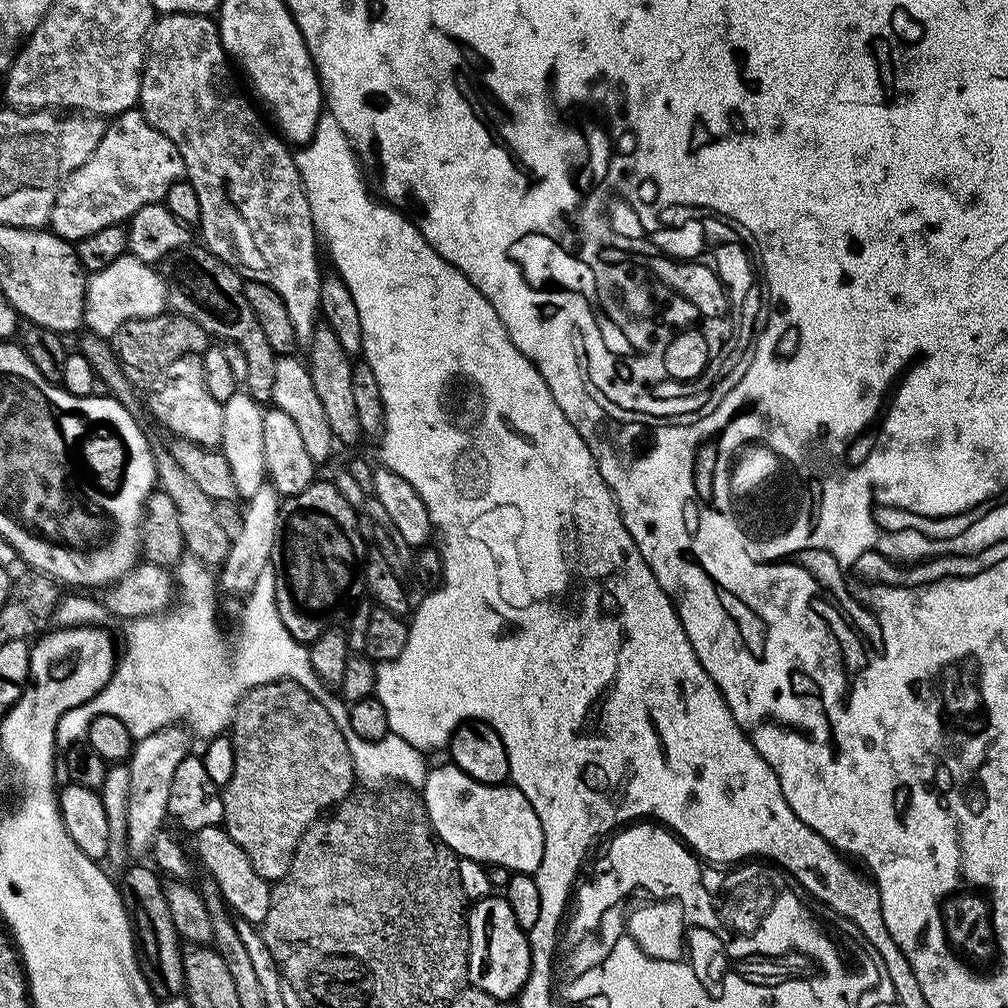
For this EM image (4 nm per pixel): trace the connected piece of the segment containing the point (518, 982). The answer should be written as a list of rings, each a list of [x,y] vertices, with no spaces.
[[[493,894],[471,905],[468,914],[468,984],[499,1000],[515,1001],[530,977],[528,933],[514,922],[514,910],[503,895]]]

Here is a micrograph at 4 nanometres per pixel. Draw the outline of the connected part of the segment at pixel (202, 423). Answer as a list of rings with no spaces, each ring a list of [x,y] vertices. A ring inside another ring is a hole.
[[[199,355],[178,358],[165,369],[158,383],[152,396],[152,412],[172,431],[171,435],[203,448],[215,449],[222,438],[224,406],[213,398],[206,386],[203,359]]]

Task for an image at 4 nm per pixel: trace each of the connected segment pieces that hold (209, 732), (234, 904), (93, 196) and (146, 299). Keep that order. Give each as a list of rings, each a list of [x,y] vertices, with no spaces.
[[[188,554],[185,555],[183,559],[181,559],[180,563],[176,565],[174,569],[174,580],[178,585],[178,600],[180,598],[181,604],[178,606],[176,604],[175,607],[173,607],[170,611],[167,611],[164,615],[161,615],[159,618],[157,618],[155,615],[144,616],[140,619],[133,619],[131,623],[127,625],[129,628],[125,630],[124,636],[126,639],[128,639],[128,645],[126,645],[125,648],[122,648],[122,655],[119,657],[115,672],[113,672],[112,677],[110,677],[110,679],[108,679],[106,682],[104,689],[102,689],[101,692],[99,692],[94,698],[90,698],[82,706],[66,710],[66,714],[60,719],[58,726],[56,727],[57,749],[67,750],[71,748],[72,745],[81,743],[81,741],[87,737],[90,722],[94,722],[94,718],[96,716],[113,716],[114,718],[118,718],[118,722],[122,722],[126,726],[126,730],[130,730],[130,734],[136,740],[146,738],[150,734],[154,734],[163,728],[170,728],[179,725],[181,722],[187,725],[187,727],[191,729],[193,733],[196,731],[198,735],[204,736],[203,738],[218,736],[221,735],[221,733],[223,733],[225,729],[229,727],[229,725],[231,725],[232,715],[234,715],[236,712],[236,704],[239,702],[239,700],[241,700],[242,697],[244,697],[244,693],[249,692],[249,690],[252,688],[257,688],[257,686],[260,684],[273,684],[275,680],[293,680],[295,684],[302,685],[302,687],[305,688],[305,690],[309,692],[311,696],[315,696],[316,700],[321,702],[322,706],[325,706],[326,712],[330,714],[330,718],[332,718],[334,721],[334,726],[336,726],[337,729],[341,731],[342,736],[346,738],[346,746],[350,752],[352,765],[355,768],[357,777],[361,781],[366,780],[368,782],[372,782],[374,780],[388,780],[384,782],[403,784],[405,787],[409,787],[413,790],[422,790],[424,788],[430,768],[429,765],[426,766],[425,760],[427,759],[425,758],[425,755],[417,750],[416,747],[411,746],[410,742],[406,742],[406,740],[399,737],[398,734],[388,732],[385,738],[379,739],[378,742],[374,742],[373,744],[369,744],[364,739],[359,738],[358,734],[356,734],[355,731],[351,729],[350,714],[348,708],[349,703],[344,700],[344,698],[340,696],[340,694],[333,687],[327,686],[320,681],[318,674],[314,674],[314,666],[310,666],[310,654],[308,653],[308,645],[302,643],[301,640],[295,640],[286,630],[286,626],[282,626],[282,618],[276,609],[276,575],[272,573],[271,570],[265,570],[260,573],[258,582],[252,588],[251,593],[247,599],[243,601],[243,603],[245,602],[244,613],[242,613],[240,616],[240,633],[238,633],[236,636],[236,649],[234,649],[232,652],[232,660],[230,657],[228,657],[228,648],[226,645],[224,645],[224,636],[222,633],[220,633],[219,626],[216,625],[216,594],[218,595],[218,580],[214,575],[213,569],[209,567],[209,565],[203,564],[202,561],[196,559],[195,556]]]
[[[223,827],[203,828],[201,832],[195,833],[196,852],[200,860],[208,870],[211,881],[216,883],[228,908],[239,919],[251,924],[263,925],[266,914],[270,910],[270,898],[272,888],[269,881],[264,880],[250,866],[246,854],[230,838],[230,834]]]
[[[129,110],[127,112],[121,112],[119,116],[115,117],[115,119],[105,127],[104,137],[98,142],[94,154],[90,154],[90,158],[86,158],[86,162],[82,162],[82,166],[78,166],[68,175],[68,179],[61,184],[60,190],[56,194],[56,200],[52,204],[51,231],[66,241],[79,242],[82,238],[86,238],[106,226],[127,221],[135,212],[142,210],[142,206],[161,203],[161,201],[165,199],[167,191],[170,190],[170,186],[177,183],[184,175],[183,158],[182,155],[178,154],[178,147],[174,146],[174,142],[170,142],[170,138],[166,138],[166,134],[162,134],[155,126],[148,122],[141,111]]]
[[[126,254],[118,258],[118,262],[110,262],[106,270],[91,273],[87,277],[88,289],[84,291],[85,325],[95,335],[111,338],[127,320],[148,319],[163,313],[166,308],[166,284],[156,270],[153,265],[144,264],[136,256]]]

